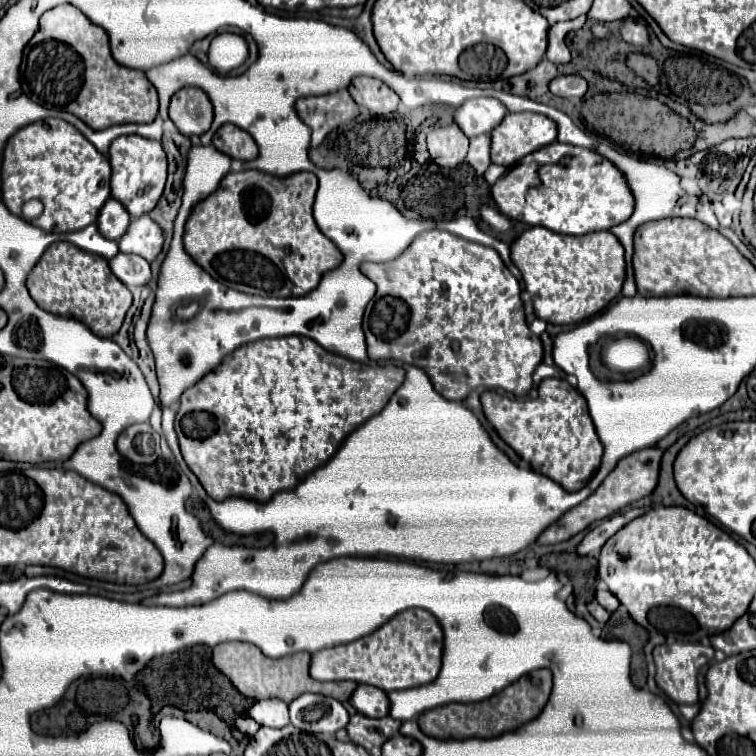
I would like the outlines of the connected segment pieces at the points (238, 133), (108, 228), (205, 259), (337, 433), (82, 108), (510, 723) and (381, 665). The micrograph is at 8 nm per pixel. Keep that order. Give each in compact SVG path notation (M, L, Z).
M222 125L214 133L212 143L218 151L230 155L232 159L250 161L250 159L256 159L256 155L258 155L258 147L256 147L254 139L250 137L250 133L242 131L240 127L234 127L234 125Z
M108 199L96 219L96 225L98 225L98 231L106 237L106 239L120 239L128 225L130 225L130 215L128 211L122 207L122 203L118 203L116 199Z
M256 169L228 173L214 195L194 205L184 229L184 249L210 277L230 289L260 297L302 297L318 285L326 271L338 267L344 259L338 247L316 227L312 217L316 189L318 179L308 171L288 177L272 177Z
M300 335L252 341L226 355L218 369L182 393L176 413L180 451L212 499L244 495L268 501L278 491L294 489L296 479L324 465L358 425L384 409L402 381L404 369L398 365L356 363Z
M58 5L42 15L38 31L28 41L22 53L20 83L22 91L38 105L46 109L68 111L96 131L120 123L152 123L158 113L158 95L154 85L146 79L142 71L118 65L112 59L106 31L102 27L92 25L86 15L74 5Z
M548 669L532 671L530 675L520 677L516 683L508 685L500 693L492 695L480 703L456 703L456 705L442 705L430 709L418 717L418 725L422 733L438 739L466 739L466 737L498 737L506 731L514 731L522 727L526 721L534 719L546 705L552 691L552 675Z
M406 609L394 615L374 633L312 655L310 675L316 681L356 681L385 691L426 685L436 679L442 661L442 629L436 617L424 609Z

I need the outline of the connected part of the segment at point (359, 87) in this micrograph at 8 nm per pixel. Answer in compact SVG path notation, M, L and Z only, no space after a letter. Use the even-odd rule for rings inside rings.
M354 77L348 91L358 105L364 105L374 115L394 113L400 101L386 83L374 77Z

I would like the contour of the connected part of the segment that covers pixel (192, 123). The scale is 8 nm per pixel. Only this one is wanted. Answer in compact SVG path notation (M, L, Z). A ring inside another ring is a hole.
M184 87L172 95L170 119L182 135L202 135L212 125L212 103L202 89Z

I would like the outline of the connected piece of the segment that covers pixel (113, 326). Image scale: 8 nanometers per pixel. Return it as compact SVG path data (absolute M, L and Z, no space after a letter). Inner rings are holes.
M52 243L36 267L30 271L26 287L30 297L48 313L74 317L86 323L98 337L112 337L118 333L128 307L132 305L132 293L114 277L110 265L100 255L82 251L72 243Z

